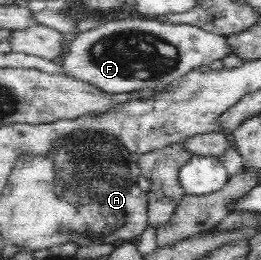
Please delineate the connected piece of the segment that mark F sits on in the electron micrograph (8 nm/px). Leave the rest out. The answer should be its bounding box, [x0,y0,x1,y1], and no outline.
[57,16,231,94]

